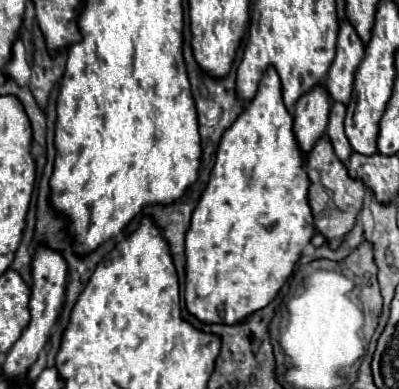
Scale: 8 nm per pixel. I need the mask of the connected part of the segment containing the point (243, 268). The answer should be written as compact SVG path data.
M268 69L268 73L264 75L264 79L258 85L256 97L244 107L244 111L236 119L236 123L222 135L222 141L220 141L220 147L218 147L218 153L216 153L216 163L214 163L214 169L210 173L210 183L208 183L206 191L202 193L202 197L198 201L198 207L194 209L192 223L190 223L190 229L186 233L186 287L184 287L184 301L186 301L186 309L188 309L190 315L194 315L196 319L200 319L202 323L208 323L208 325L212 325L212 323L236 325L236 323L244 321L248 315L264 309L278 295L282 285L292 275L296 261L302 257L302 249L310 243L310 239L314 235L314 219L312 219L312 213L310 213L310 207L308 207L308 199L306 199L308 185L310 185L310 181L308 181L308 175L304 171L304 157L302 157L302 151L300 151L300 147L296 143L296 137L294 137L294 131L292 131L292 115L288 113L288 109L284 107L284 101L282 101L280 77L278 77L278 73L274 69Z

